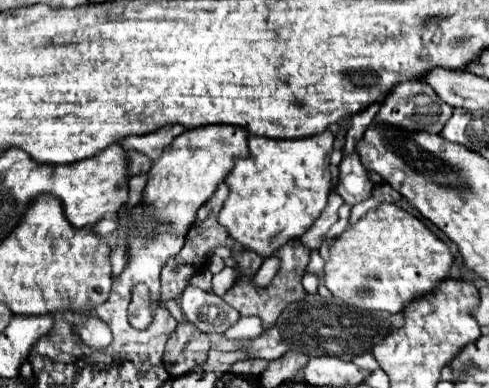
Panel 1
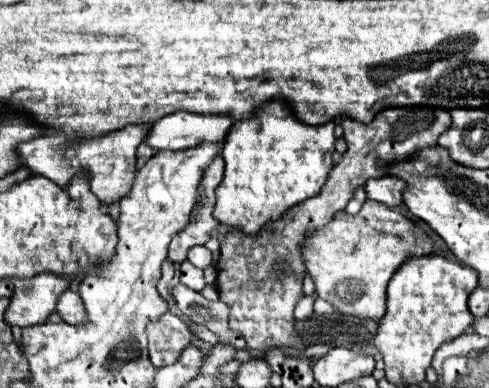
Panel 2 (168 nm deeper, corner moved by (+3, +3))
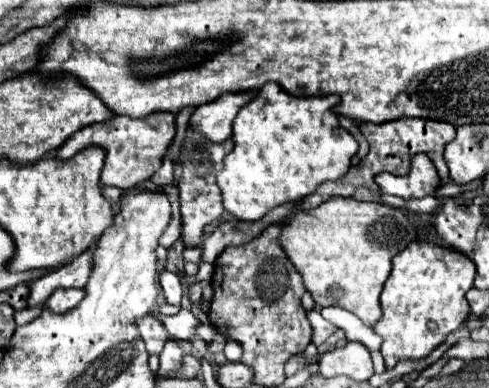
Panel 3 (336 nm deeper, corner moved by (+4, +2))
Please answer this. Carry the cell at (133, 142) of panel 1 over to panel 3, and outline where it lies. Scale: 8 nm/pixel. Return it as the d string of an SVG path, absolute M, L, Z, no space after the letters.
M226 93L212 103L200 105L190 115L188 127L212 143L222 143L232 135L234 117L254 95L256 93Z

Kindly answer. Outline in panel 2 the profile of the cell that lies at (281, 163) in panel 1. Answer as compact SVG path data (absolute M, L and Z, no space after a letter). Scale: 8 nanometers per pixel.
M273 98L269 104L261 104L253 118L249 120L237 120L223 146L223 160L225 160L225 176L223 182L215 188L217 194L217 206L213 216L231 228L241 228L245 234L257 234L267 222L279 220L283 212L287 212L291 206L313 198L321 192L327 174L333 168L333 152L335 152L335 124L327 122L321 126L307 126L301 120L297 120L289 108L289 104L283 98Z

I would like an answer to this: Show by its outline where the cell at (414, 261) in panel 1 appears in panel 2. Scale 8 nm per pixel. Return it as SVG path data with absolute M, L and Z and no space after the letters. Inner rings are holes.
M367 200L353 216L345 210L335 212L331 222L313 230L301 244L303 262L317 296L327 300L337 312L361 320L381 320L385 314L387 282L395 270L411 256L431 254L431 248L431 238L415 222L375 200ZM393 256L397 264L393 264Z

